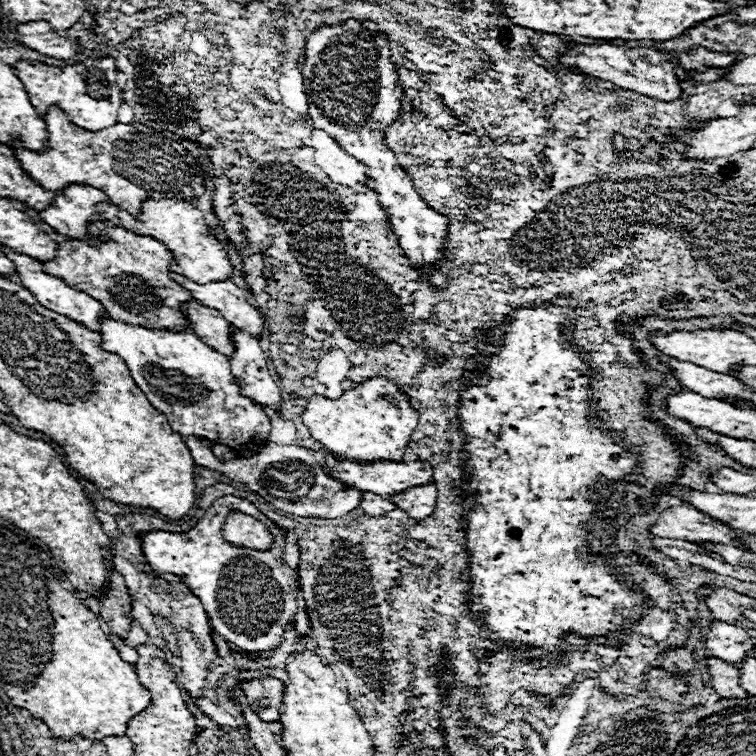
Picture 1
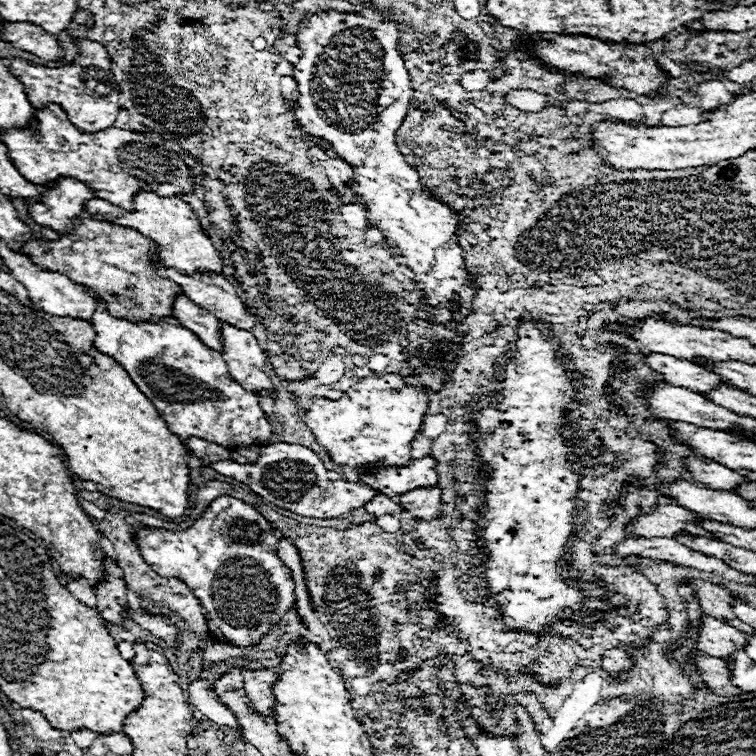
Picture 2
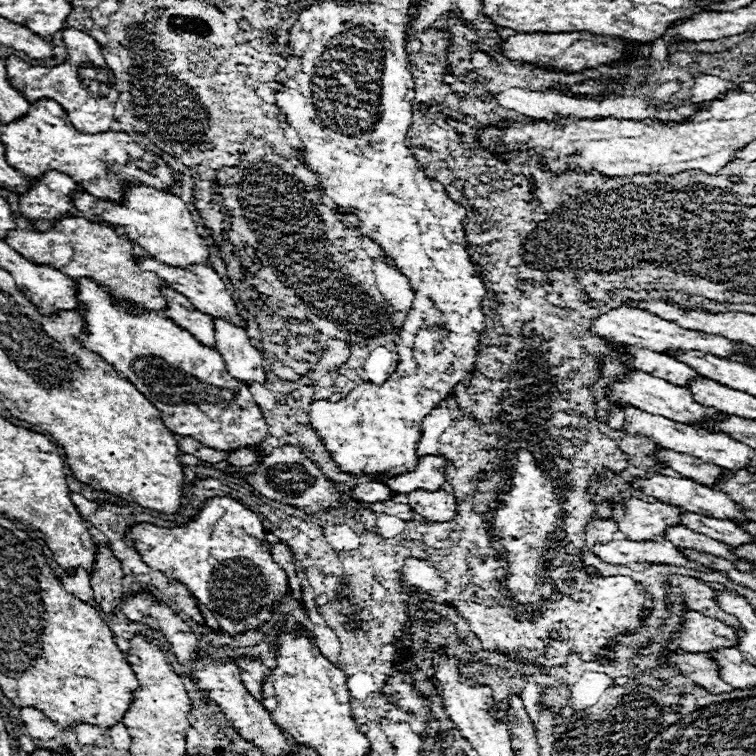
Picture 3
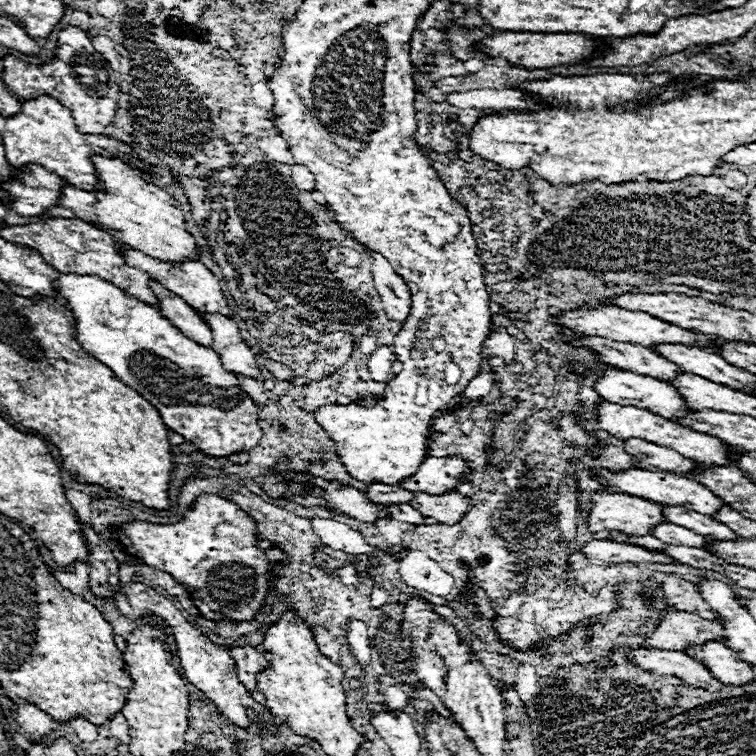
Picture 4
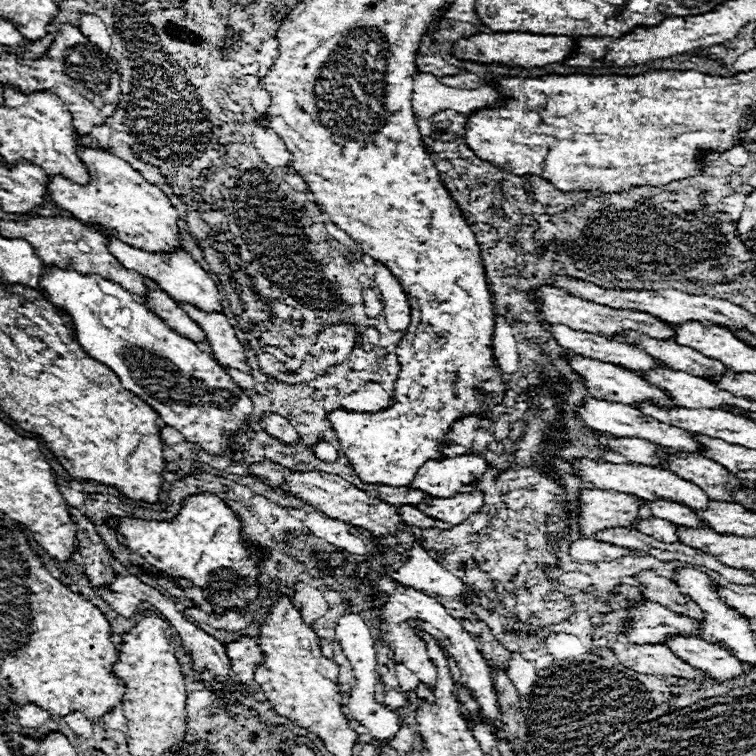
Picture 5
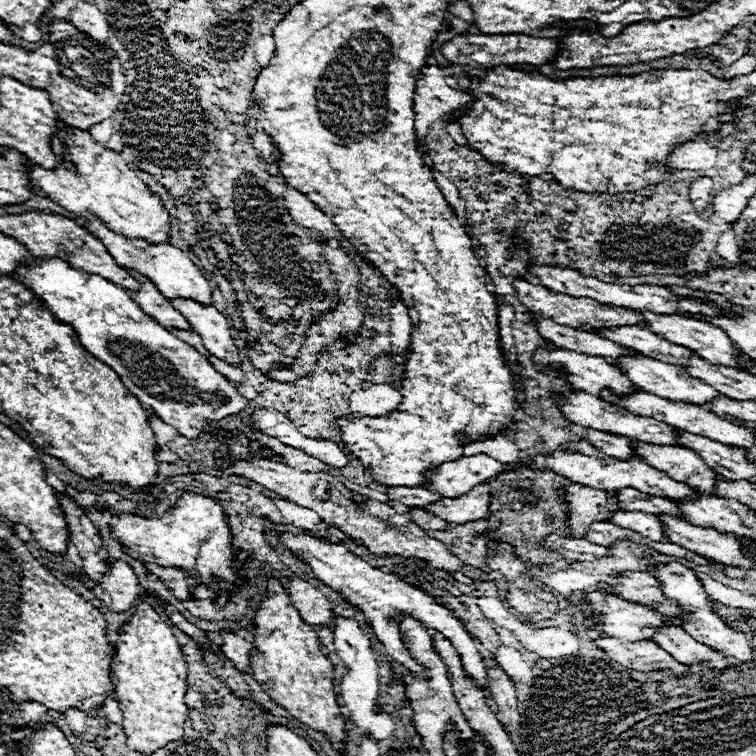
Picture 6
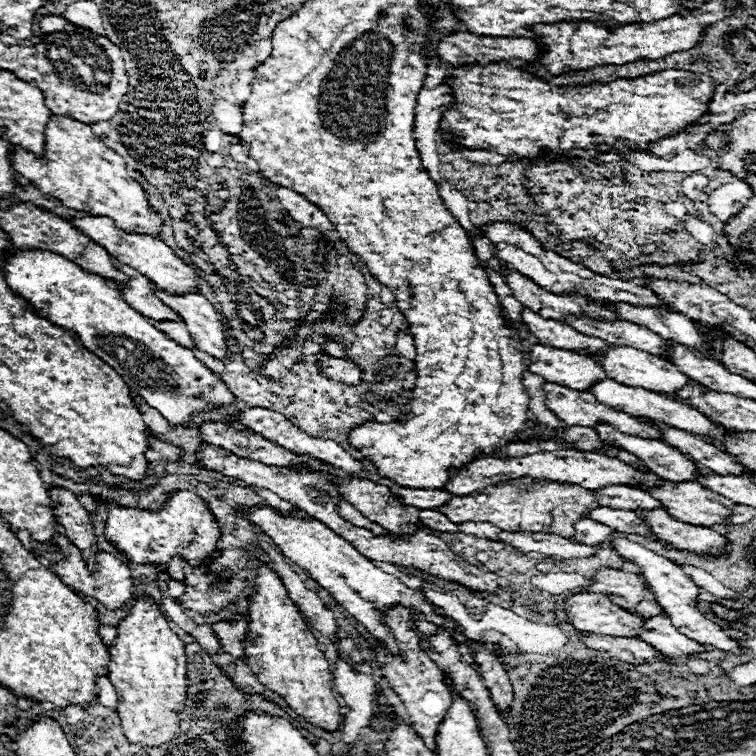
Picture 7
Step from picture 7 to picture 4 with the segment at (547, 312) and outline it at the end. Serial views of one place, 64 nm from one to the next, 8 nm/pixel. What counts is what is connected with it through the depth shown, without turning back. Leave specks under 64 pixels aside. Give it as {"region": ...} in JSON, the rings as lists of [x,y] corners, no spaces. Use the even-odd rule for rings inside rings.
{"region":[[[604,306],[604,308],[596,308],[596,310],[588,310],[588,308],[578,308],[566,314],[560,314],[560,324],[572,328],[574,332],[580,334],[588,334],[588,336],[604,336],[616,342],[630,342],[630,344],[640,344],[646,348],[652,348],[656,344],[684,344],[684,346],[698,346],[698,348],[708,348],[712,344],[712,338],[700,332],[690,332],[690,330],[682,330],[674,324],[668,324],[656,316],[650,316],[646,312],[638,312],[638,310],[626,310],[620,306]]]}

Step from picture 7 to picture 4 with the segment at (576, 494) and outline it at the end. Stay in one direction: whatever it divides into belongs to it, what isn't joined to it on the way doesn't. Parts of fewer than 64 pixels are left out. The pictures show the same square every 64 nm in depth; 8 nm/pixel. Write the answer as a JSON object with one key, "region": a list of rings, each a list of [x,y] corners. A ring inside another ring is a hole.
{"region":[[[416,492],[412,498],[412,508],[416,508],[422,516],[434,518],[442,524],[456,524],[470,508],[468,498],[458,492],[446,492],[444,496],[428,496],[424,492]],[[598,492],[598,494],[592,496],[592,502],[594,502],[594,506],[592,506],[590,516],[588,516],[590,532],[610,528],[610,530],[628,532],[628,536],[648,536],[648,534],[652,534],[652,528],[656,528],[656,524],[660,524],[660,520],[666,520],[660,504],[638,498],[638,496],[630,496],[630,494]]]}

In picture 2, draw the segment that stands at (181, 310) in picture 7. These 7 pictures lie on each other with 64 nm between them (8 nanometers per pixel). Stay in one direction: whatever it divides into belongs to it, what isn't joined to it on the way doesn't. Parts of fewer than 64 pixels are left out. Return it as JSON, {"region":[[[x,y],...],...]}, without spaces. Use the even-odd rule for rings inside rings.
{"region":[[[230,324],[222,326],[222,340],[224,340],[224,358],[228,360],[228,370],[232,378],[248,388],[248,392],[258,394],[266,390],[276,398],[276,390],[272,386],[270,376],[266,374],[266,354],[260,350],[254,334],[248,330],[234,328]]]}

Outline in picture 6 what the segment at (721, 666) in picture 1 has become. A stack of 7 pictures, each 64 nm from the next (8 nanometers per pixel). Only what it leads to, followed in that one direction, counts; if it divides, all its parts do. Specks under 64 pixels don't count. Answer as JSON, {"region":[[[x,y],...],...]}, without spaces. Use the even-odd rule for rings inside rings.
{"region":[[[596,638],[596,646],[610,654],[612,660],[638,672],[672,670],[678,676],[688,674],[688,666],[676,662],[654,642],[622,642],[618,638]]]}

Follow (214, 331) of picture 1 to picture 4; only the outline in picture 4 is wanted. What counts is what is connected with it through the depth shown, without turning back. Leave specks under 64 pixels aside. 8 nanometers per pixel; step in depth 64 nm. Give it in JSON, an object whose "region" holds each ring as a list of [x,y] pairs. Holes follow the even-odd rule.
{"region":[[[154,280],[150,282],[150,288],[156,296],[160,296],[160,314],[164,318],[172,320],[172,324],[176,324],[176,328],[180,328],[180,332],[184,332],[184,336],[188,336],[190,340],[212,346],[212,330],[208,328],[208,324],[204,324],[204,320],[200,320],[200,314],[192,306],[188,306],[184,300],[180,300],[180,296],[168,292],[168,288]]]}

